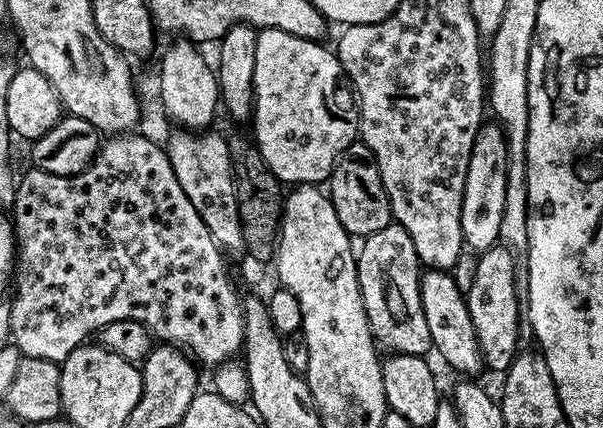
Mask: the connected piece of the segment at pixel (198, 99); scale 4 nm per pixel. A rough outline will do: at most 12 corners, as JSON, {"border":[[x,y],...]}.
{"border":[[176,38],[159,63],[159,99],[183,129],[207,129],[219,77]]}

